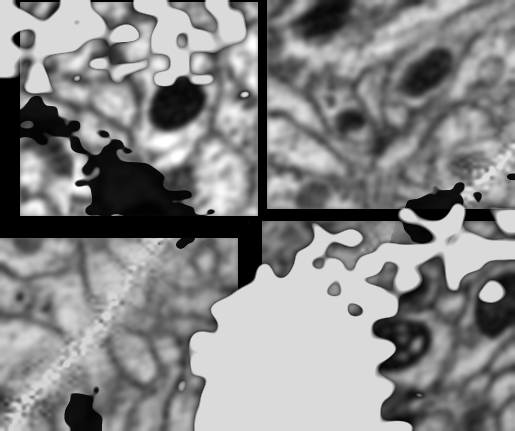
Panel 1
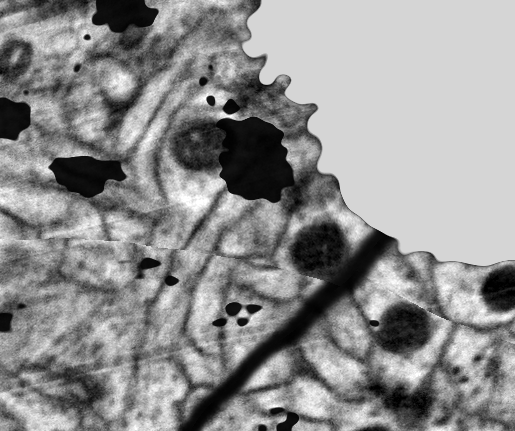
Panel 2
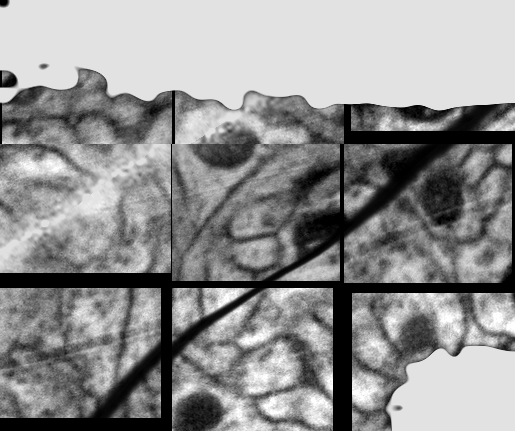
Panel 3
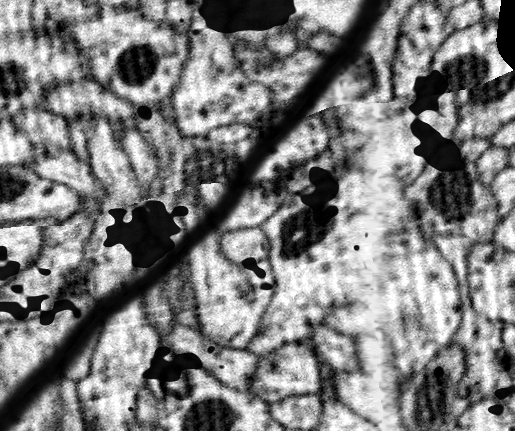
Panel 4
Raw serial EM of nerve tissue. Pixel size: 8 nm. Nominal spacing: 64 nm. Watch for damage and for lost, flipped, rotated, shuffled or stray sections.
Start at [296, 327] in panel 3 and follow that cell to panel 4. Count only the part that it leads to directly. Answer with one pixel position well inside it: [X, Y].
[337, 350]

